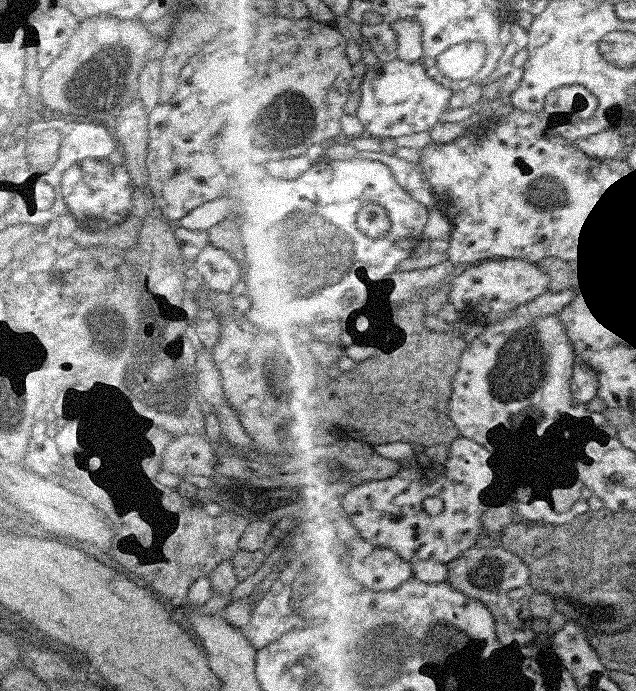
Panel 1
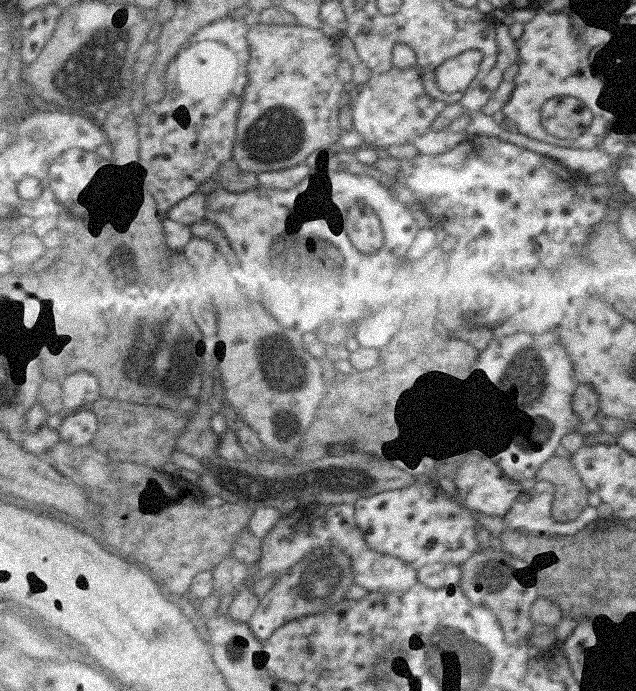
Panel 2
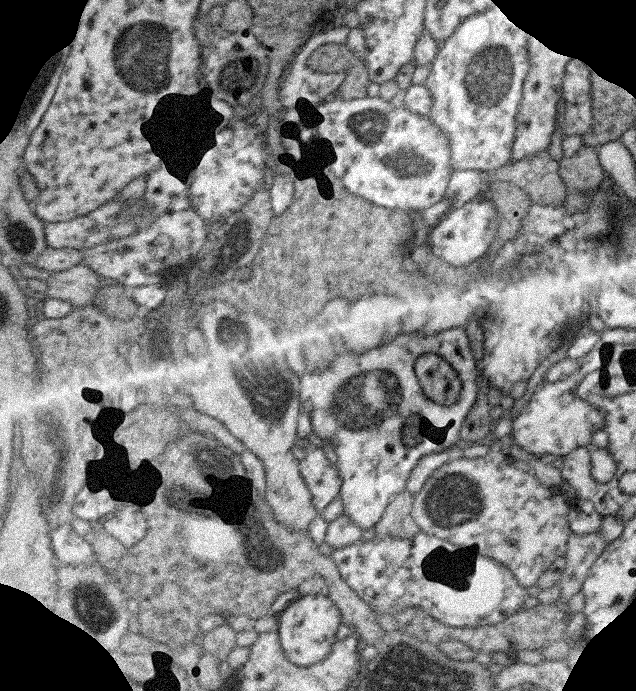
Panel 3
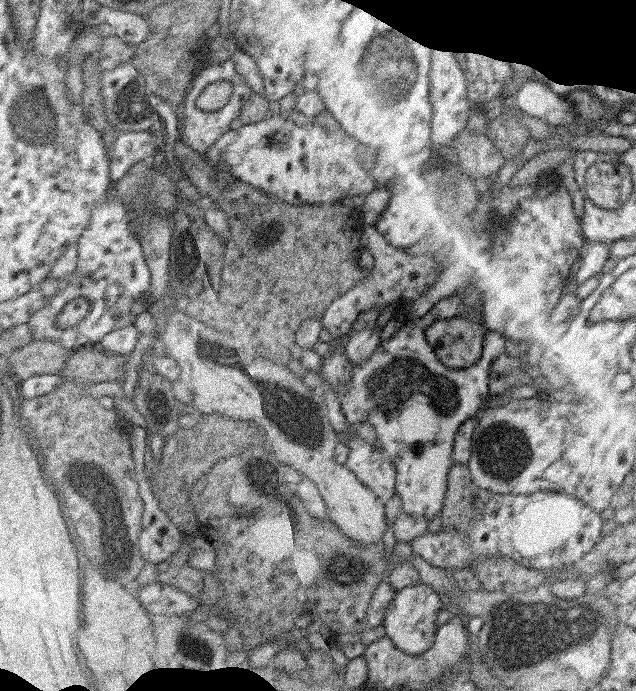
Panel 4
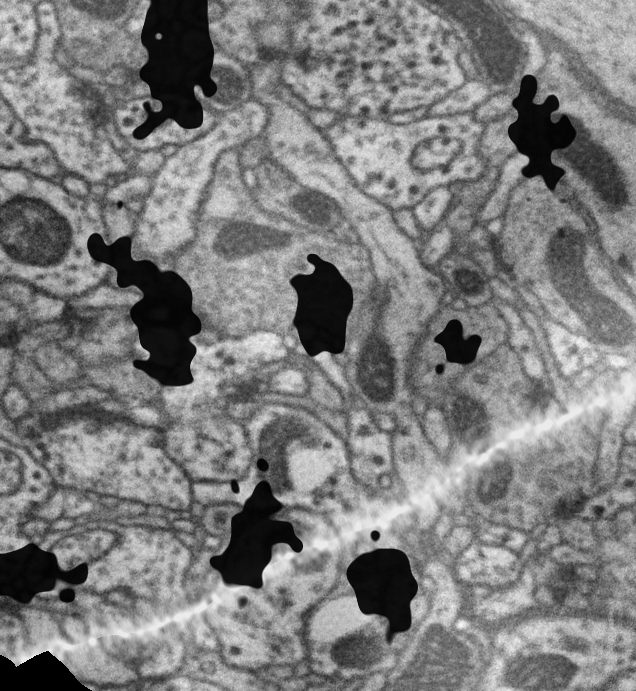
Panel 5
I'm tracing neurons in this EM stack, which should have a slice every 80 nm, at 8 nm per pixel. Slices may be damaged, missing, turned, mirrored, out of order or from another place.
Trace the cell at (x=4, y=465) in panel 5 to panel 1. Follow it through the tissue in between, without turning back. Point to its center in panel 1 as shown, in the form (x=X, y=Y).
(x=515, y=189)

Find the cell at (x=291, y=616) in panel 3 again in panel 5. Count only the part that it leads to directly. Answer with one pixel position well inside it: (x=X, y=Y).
(x=495, y=565)

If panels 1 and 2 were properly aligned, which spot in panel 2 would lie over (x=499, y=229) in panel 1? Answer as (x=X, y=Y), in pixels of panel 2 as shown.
(x=492, y=241)

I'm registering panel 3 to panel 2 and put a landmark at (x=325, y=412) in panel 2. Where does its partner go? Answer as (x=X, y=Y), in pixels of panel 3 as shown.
(x=272, y=305)

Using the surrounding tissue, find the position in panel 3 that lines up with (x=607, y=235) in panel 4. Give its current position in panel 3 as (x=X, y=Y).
(x=613, y=318)

